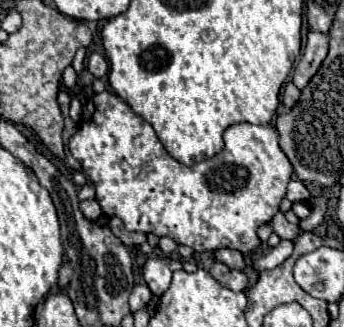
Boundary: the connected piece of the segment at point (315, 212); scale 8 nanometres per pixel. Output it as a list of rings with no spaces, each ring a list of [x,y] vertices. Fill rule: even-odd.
[[[312,198],[310,200],[310,216],[306,220],[302,220],[298,226],[300,234],[312,232],[324,220],[324,214],[326,214],[326,200],[324,198]]]

